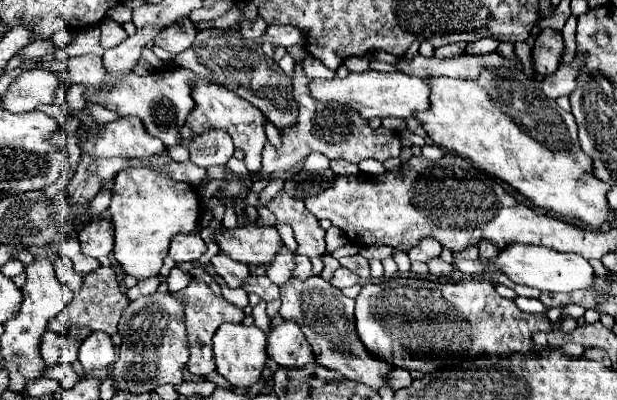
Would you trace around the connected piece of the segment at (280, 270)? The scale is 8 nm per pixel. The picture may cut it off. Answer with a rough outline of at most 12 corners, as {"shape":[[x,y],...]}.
{"shape":[[282,247],[266,265],[266,275],[282,287],[290,281],[294,255]]}

